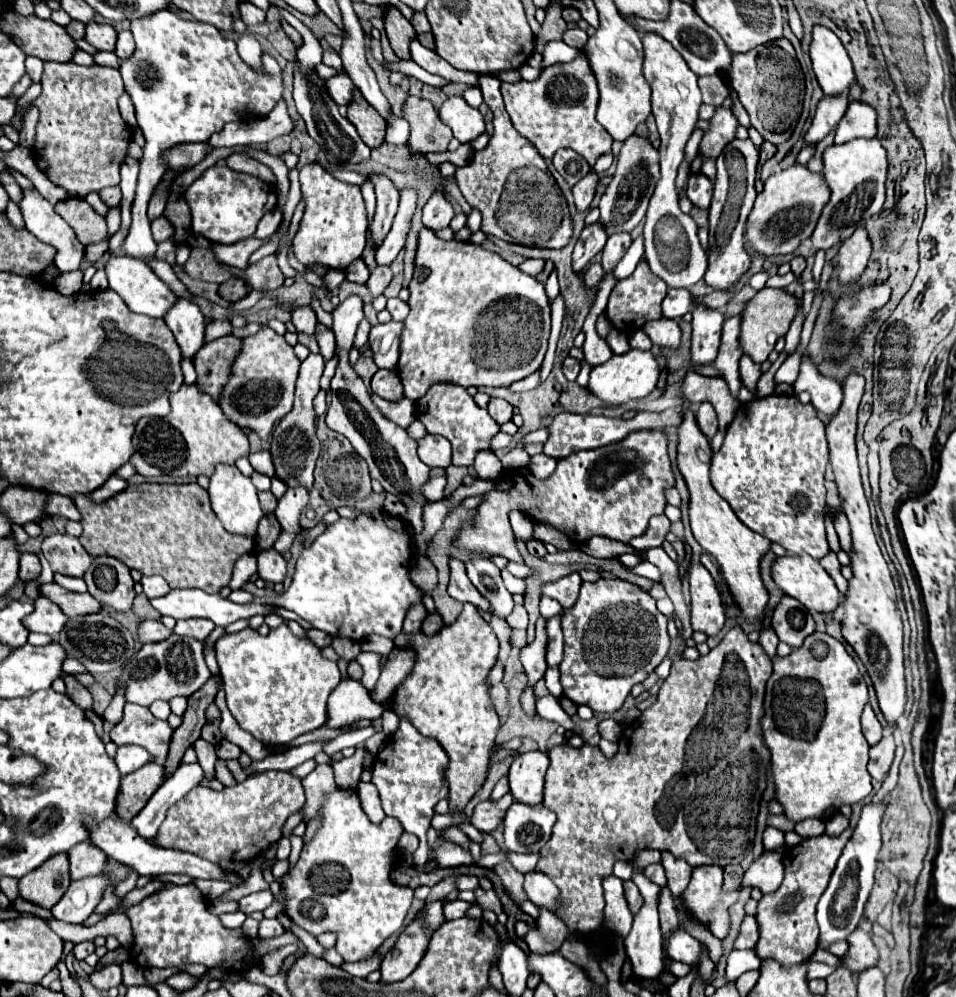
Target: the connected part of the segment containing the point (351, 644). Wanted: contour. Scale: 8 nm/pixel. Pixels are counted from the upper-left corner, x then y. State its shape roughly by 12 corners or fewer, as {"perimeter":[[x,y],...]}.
{"perimeter":[[336,636],[331,646],[348,662],[361,652],[359,642]]}

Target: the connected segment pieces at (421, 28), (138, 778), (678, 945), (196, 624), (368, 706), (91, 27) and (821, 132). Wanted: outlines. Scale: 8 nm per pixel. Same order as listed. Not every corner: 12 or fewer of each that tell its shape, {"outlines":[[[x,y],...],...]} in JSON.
{"outlines":[[[425,12],[413,14],[411,24],[417,34],[431,32]],[[157,762],[121,778],[121,818],[127,822],[163,784]],[[681,926],[663,938],[665,952],[679,962],[699,964],[701,942]],[[177,620],[173,632],[205,640],[213,632],[209,620]],[[341,680],[329,696],[325,728],[375,720],[383,706],[357,680]],[[89,22],[85,40],[97,50],[115,50],[117,32],[109,24]],[[847,96],[817,104],[805,146],[815,146],[843,118]]]}

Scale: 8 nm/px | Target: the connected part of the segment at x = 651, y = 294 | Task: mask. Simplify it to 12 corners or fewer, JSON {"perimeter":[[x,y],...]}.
{"perimeter":[[647,260],[611,290],[607,318],[631,336],[663,318],[667,286]]}

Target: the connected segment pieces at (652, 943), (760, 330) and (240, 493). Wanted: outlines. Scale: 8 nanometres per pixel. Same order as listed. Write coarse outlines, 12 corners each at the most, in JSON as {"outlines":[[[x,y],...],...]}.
{"outlines":[[[633,876],[643,906],[625,938],[637,978],[663,972],[659,894],[663,888]],[[759,290],[741,312],[741,350],[765,362],[767,334],[785,336],[797,298]],[[217,466],[209,496],[227,532],[253,536],[265,514],[251,478]]]}

